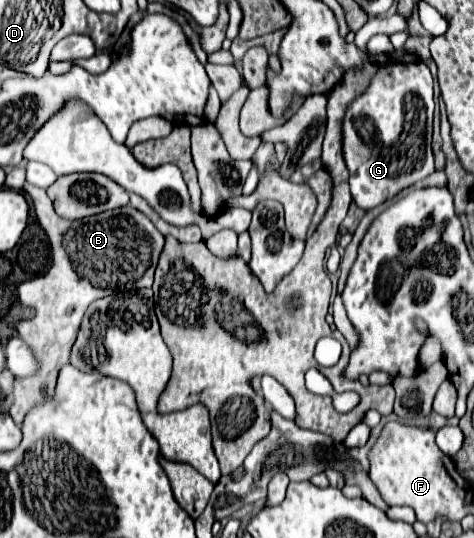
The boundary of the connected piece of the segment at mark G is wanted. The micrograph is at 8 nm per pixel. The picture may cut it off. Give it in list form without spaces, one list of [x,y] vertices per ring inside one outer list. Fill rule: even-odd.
[[[424,62],[380,66],[368,90],[356,98],[344,116],[344,160],[350,170],[354,202],[372,210],[392,200],[404,188],[434,172],[432,158],[432,74]]]

